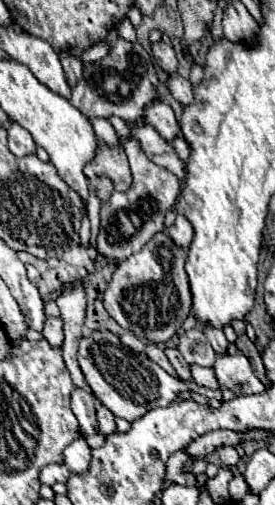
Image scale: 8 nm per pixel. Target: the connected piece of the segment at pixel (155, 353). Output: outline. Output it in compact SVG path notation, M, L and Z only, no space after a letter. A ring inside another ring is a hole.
M148 344L148 346L146 346L146 354L148 354L148 358L150 358L150 360L154 360L158 366L162 366L170 376L174 376L176 380L180 380L180 378L178 378L178 374L176 374L176 370L172 368L170 360L166 358L166 354L164 354L164 350L162 350L160 346L156 346L156 344L152 344L152 346L150 346L150 344Z

